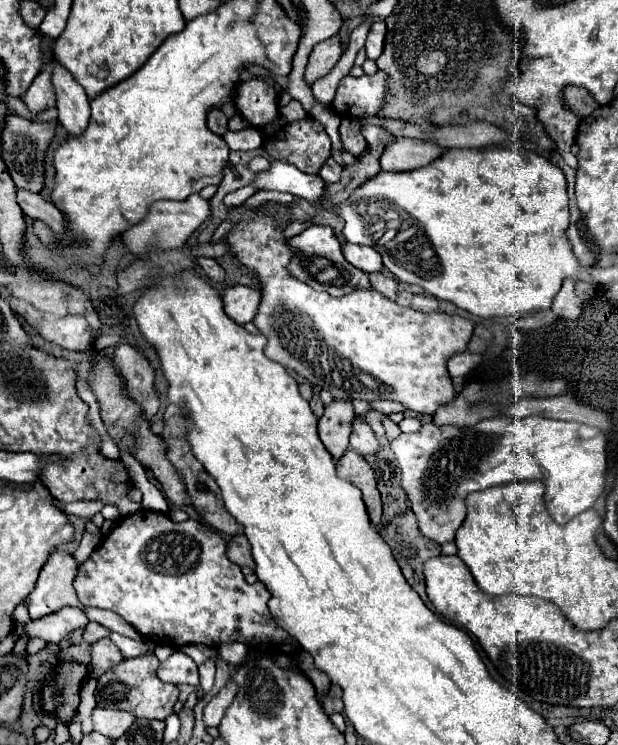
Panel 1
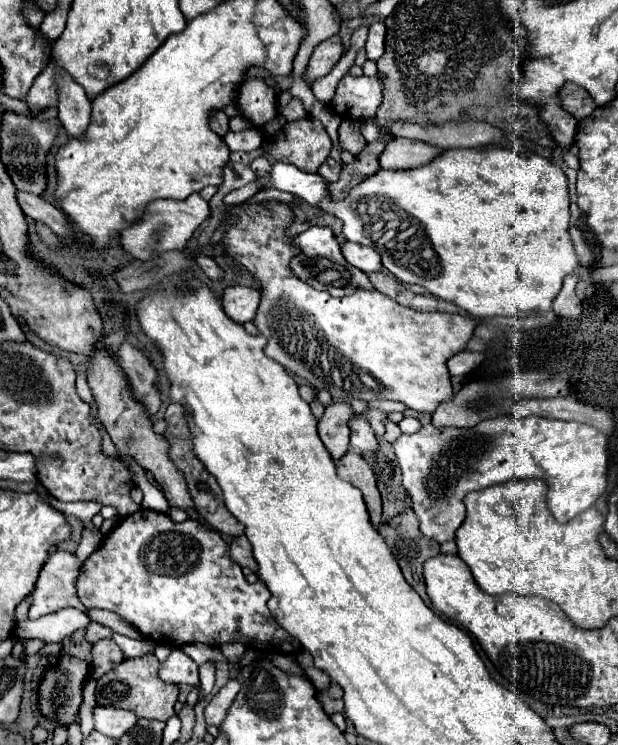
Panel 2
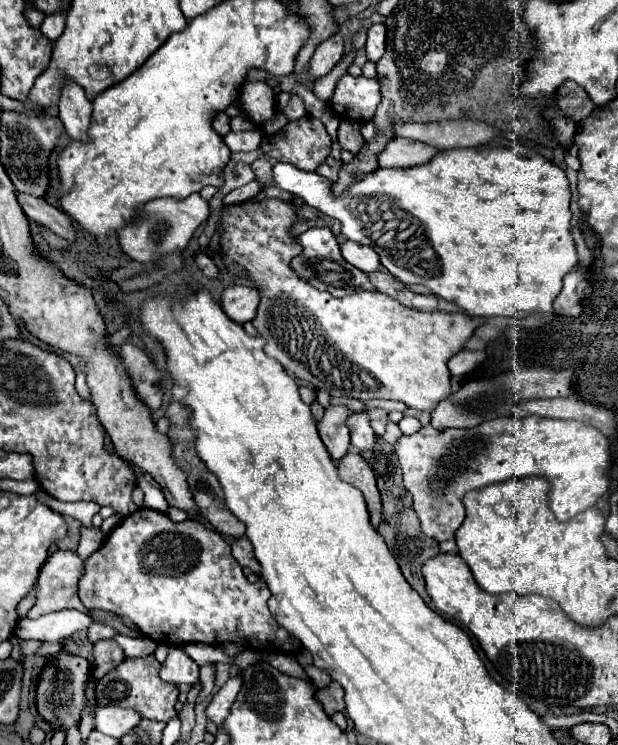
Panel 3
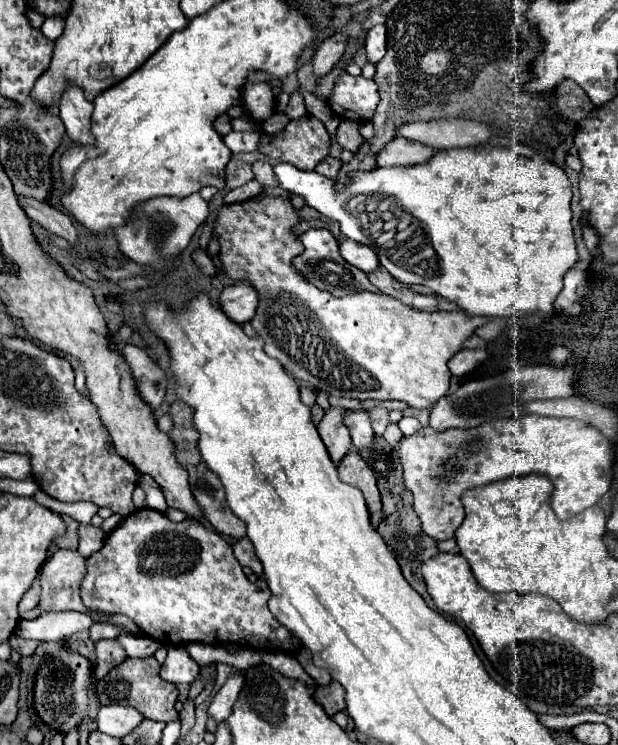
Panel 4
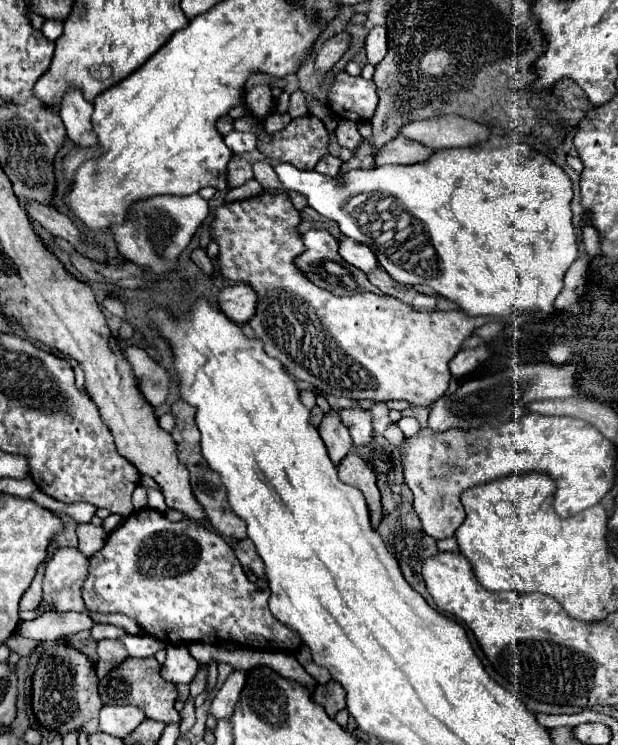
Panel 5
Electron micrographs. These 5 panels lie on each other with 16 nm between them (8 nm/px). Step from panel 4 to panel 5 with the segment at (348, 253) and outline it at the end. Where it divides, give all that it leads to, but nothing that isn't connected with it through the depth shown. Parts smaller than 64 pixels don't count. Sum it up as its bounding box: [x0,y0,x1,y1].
[340,238,378,272]

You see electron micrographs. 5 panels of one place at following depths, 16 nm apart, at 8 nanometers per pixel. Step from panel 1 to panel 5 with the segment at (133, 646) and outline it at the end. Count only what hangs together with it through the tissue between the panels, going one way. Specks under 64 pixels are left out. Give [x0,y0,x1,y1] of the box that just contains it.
[120,634,164,658]

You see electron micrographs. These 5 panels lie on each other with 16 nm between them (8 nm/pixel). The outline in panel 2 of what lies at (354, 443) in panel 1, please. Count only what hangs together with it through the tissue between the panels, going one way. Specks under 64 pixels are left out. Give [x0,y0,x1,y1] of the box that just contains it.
[350,416,378,454]

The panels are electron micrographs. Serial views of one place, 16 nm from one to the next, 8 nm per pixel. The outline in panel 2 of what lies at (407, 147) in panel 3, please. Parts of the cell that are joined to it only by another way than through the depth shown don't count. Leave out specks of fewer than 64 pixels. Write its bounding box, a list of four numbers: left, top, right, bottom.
[380,138,444,170]

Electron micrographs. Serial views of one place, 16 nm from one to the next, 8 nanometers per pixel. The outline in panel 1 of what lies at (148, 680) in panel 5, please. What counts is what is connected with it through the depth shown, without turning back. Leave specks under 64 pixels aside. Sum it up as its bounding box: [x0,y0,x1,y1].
[96,652,178,720]

